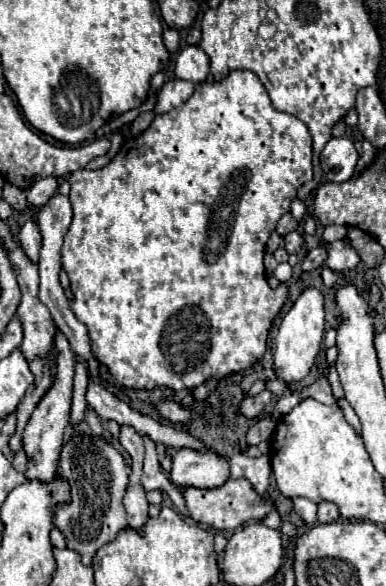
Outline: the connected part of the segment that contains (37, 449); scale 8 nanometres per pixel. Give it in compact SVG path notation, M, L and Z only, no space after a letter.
M55 330L53 336L55 350L57 350L57 374L53 378L51 388L45 392L45 396L39 400L37 408L33 410L25 430L23 430L23 450L27 454L27 480L39 480L39 482L51 482L55 478L57 460L65 436L65 428L69 424L69 410L71 410L71 392L73 392L73 366L75 366L75 354L69 348L69 342L61 330Z

